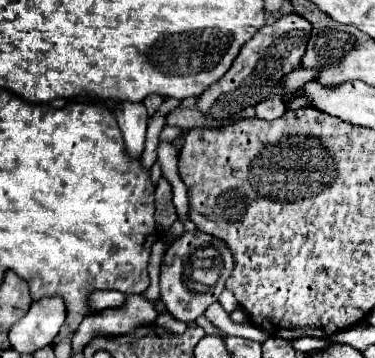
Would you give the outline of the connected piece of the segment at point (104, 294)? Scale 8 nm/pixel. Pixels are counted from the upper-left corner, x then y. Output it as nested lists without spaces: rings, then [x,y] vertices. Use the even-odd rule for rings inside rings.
[[[93,289],[87,297],[87,305],[91,305],[91,309],[109,309],[109,307],[121,307],[125,303],[125,293],[117,293],[117,291],[101,291],[101,289]]]

